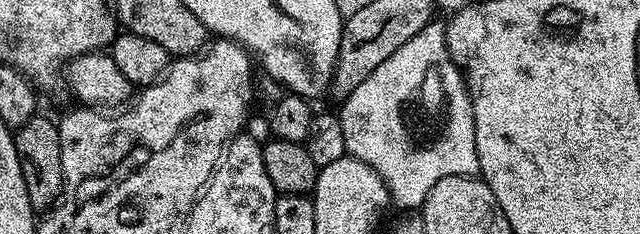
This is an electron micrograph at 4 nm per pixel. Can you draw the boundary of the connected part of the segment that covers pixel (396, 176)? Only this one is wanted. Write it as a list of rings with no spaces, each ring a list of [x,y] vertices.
[[[439,18],[432,20],[430,24],[425,26],[425,30],[421,34],[409,38],[409,42],[405,42],[405,46],[397,46],[397,50],[393,50],[393,54],[389,58],[385,58],[385,62],[381,62],[381,66],[377,66],[377,70],[373,70],[373,74],[369,74],[369,78],[365,78],[361,83],[354,85],[348,91],[351,93],[348,94],[347,101],[343,104],[343,109],[338,109],[337,112],[341,122],[341,131],[345,134],[347,155],[355,156],[359,160],[366,162],[371,168],[376,168],[380,176],[386,180],[388,191],[394,203],[396,205],[399,203],[403,208],[418,209],[429,194],[429,190],[433,190],[433,186],[437,182],[441,182],[441,178],[449,178],[450,176],[479,176],[477,138],[475,137],[475,118],[474,108],[471,105],[471,93],[467,87],[464,73],[461,71],[460,65],[448,47],[448,25],[444,21],[442,24],[441,20]]]

